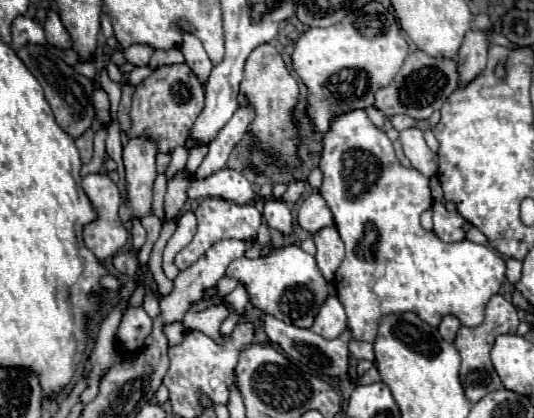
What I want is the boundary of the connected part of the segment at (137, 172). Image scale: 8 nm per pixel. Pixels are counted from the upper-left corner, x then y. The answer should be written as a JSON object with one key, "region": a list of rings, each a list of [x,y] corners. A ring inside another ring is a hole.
{"region":[[[132,137],[124,145],[128,205],[120,207],[120,215],[128,229],[130,229],[130,217],[144,217],[152,209],[152,185],[156,179],[156,165],[154,165],[156,153],[158,153],[156,141],[152,141],[150,137]]]}

